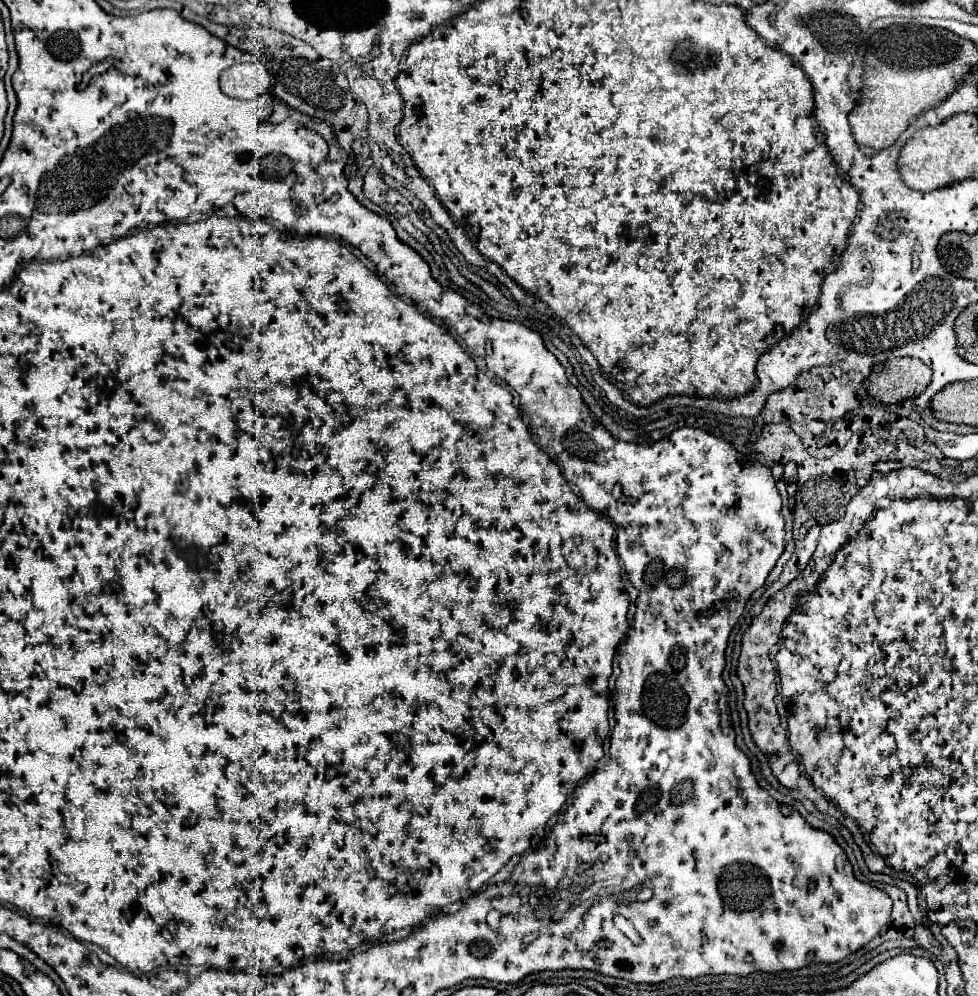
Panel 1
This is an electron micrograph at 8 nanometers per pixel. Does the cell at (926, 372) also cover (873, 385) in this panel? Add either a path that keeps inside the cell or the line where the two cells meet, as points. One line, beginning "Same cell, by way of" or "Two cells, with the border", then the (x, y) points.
Same cell, by way of (900, 374)

